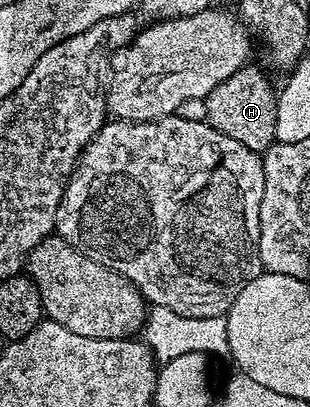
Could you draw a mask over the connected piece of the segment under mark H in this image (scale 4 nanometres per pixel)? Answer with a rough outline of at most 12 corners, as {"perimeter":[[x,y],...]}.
{"perimeter":[[234,70],[202,101],[214,130],[261,154],[277,143],[278,92]]}

